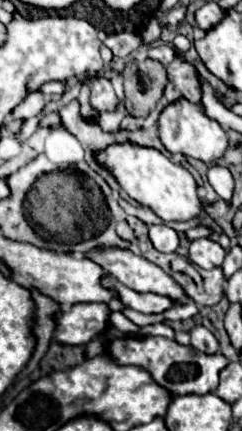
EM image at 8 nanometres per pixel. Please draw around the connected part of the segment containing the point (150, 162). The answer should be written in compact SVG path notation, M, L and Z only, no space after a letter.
M123 143L111 145L95 157L117 177L119 185L127 191L129 197L145 207L151 207L163 221L191 221L205 211L205 203L197 195L197 183L193 175L185 167L175 165L157 149Z

